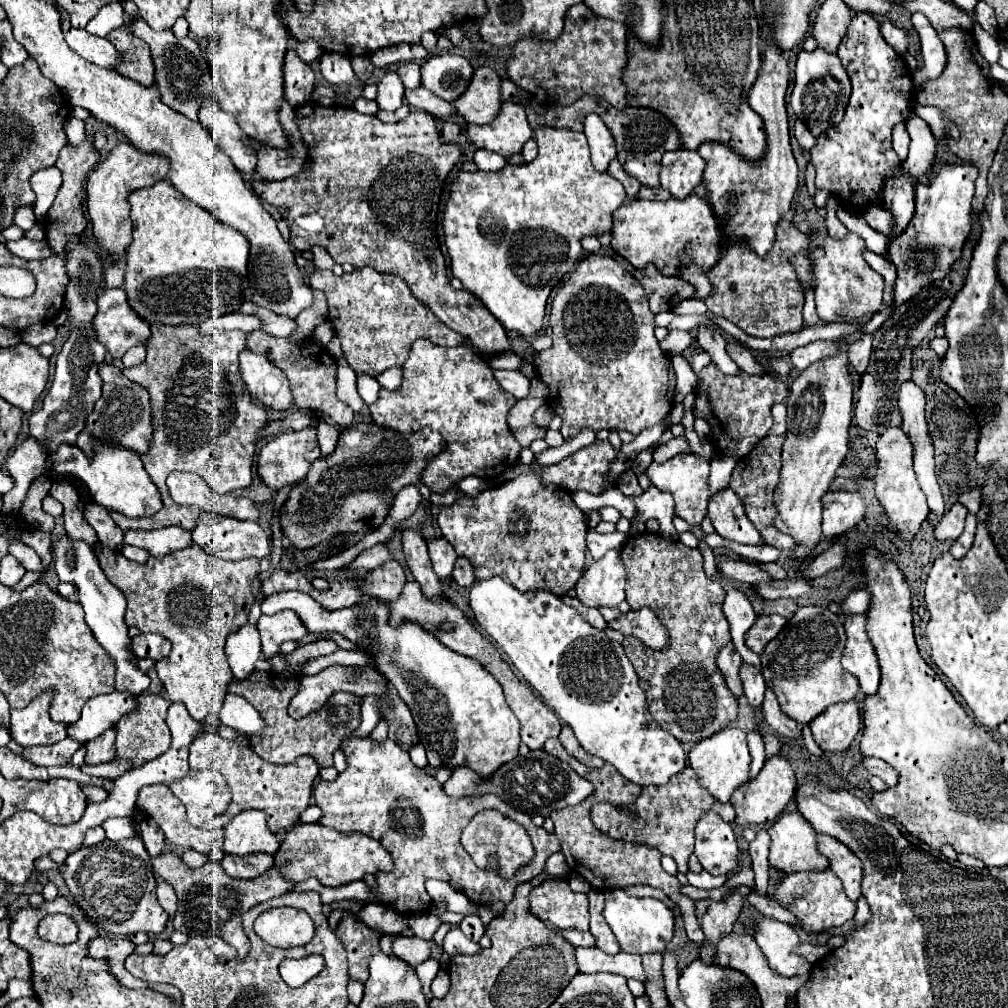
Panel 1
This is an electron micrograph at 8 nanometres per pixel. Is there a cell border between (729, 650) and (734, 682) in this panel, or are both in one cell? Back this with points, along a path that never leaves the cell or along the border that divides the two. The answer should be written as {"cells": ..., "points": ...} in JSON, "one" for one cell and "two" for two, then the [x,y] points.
{"cells":"one","points":[[729,666]]}

